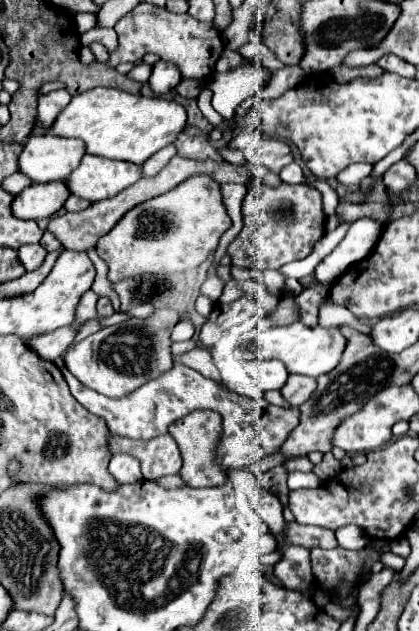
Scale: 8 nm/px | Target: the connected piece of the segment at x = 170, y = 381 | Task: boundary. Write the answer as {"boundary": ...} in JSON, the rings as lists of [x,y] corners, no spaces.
{"boundary":[[[173,366],[163,376],[141,384],[139,388],[135,388],[131,394],[123,398],[105,398],[81,386],[81,382],[67,368],[63,368],[61,372],[65,376],[65,382],[73,398],[95,416],[105,418],[109,430],[121,436],[149,440],[151,436],[165,434],[167,426],[173,420],[193,410],[209,408],[219,412],[223,416],[223,438],[217,450],[217,460],[225,468],[243,468],[245,464],[253,464],[269,454],[275,454],[285,442],[285,438],[289,436],[289,432],[299,424],[299,408],[279,408],[269,404],[267,400],[249,400],[247,396],[227,392],[213,380],[201,376],[199,372],[187,366]]]}

